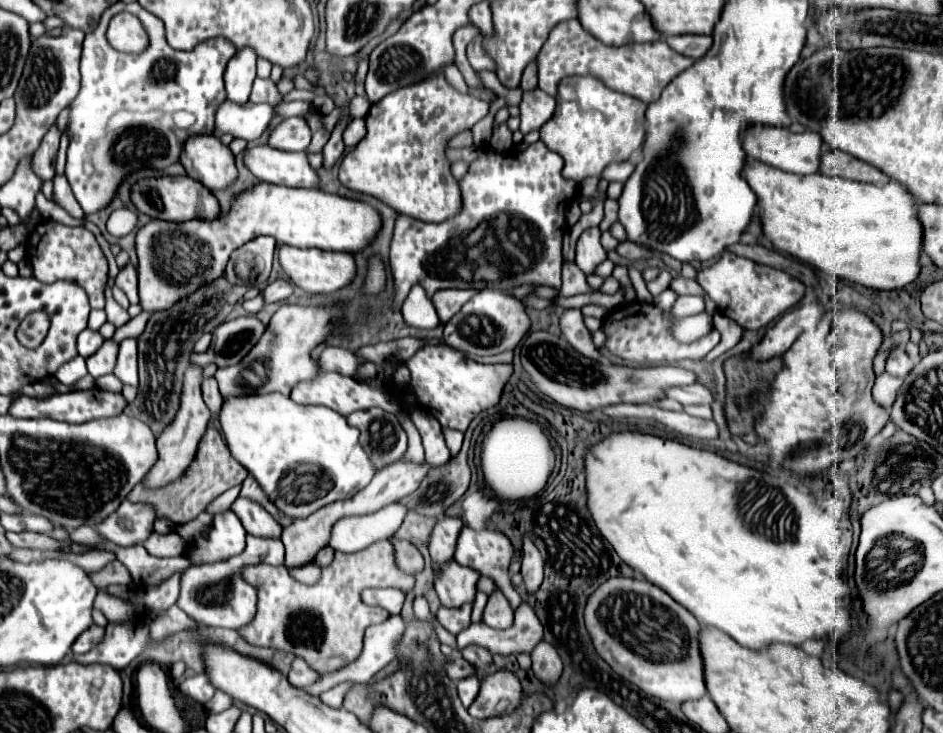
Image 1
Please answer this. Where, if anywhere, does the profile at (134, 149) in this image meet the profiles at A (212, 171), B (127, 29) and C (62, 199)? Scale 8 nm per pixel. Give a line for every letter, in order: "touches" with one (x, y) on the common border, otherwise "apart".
A: touches (189, 139)
B: touches (143, 27)
C: touches (74, 195)

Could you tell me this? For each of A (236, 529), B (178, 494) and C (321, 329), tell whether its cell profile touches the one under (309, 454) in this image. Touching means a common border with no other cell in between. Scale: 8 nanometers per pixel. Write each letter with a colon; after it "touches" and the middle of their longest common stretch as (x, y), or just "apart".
A: apart
B: touches (232, 454)
C: touches (258, 395)

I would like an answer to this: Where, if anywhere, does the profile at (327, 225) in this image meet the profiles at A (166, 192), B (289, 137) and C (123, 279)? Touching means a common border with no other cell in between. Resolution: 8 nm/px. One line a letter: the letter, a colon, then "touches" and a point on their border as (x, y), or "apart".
A: touches (186, 221)
B: apart
C: touches (137, 285)

